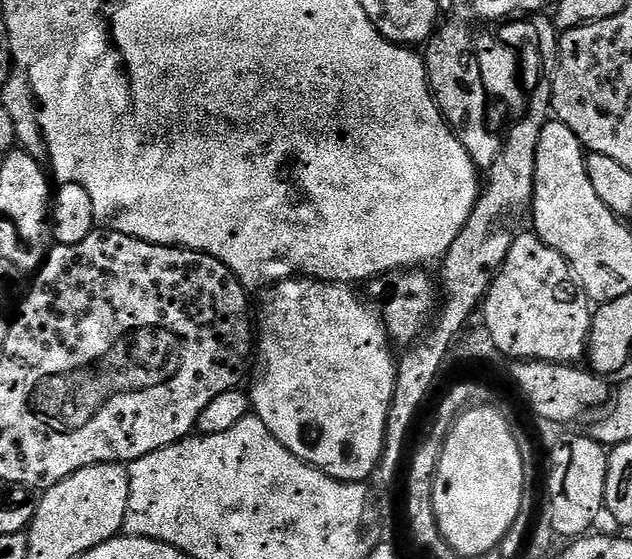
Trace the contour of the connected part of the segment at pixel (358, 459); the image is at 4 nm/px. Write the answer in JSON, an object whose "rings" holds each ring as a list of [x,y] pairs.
{"rings":[[[289,278],[287,282],[277,282],[267,291],[268,299],[264,302],[260,314],[258,310],[258,358],[260,354],[260,379],[250,389],[250,406],[255,417],[270,428],[270,432],[287,450],[294,452],[308,466],[320,470],[336,482],[367,483],[375,475],[380,458],[384,454],[384,437],[388,434],[388,417],[392,411],[392,401],[396,392],[397,355],[392,355],[394,343],[384,327],[383,317],[375,309],[371,310],[351,285],[343,282],[317,282],[315,278]]]}

